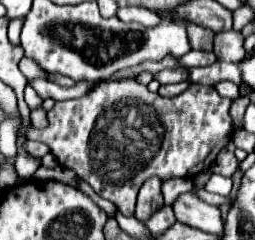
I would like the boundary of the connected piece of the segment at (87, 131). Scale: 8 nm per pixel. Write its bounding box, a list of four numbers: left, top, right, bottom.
[16,77,232,217]

